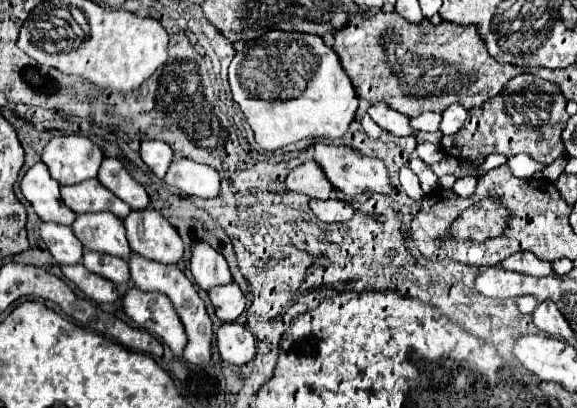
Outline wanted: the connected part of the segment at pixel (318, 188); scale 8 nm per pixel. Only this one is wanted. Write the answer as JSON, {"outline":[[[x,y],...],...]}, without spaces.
{"outline":[[[309,160],[289,172],[287,188],[293,192],[299,192],[299,194],[305,194],[309,198],[329,200],[333,184],[327,180],[321,166],[315,160]]]}

